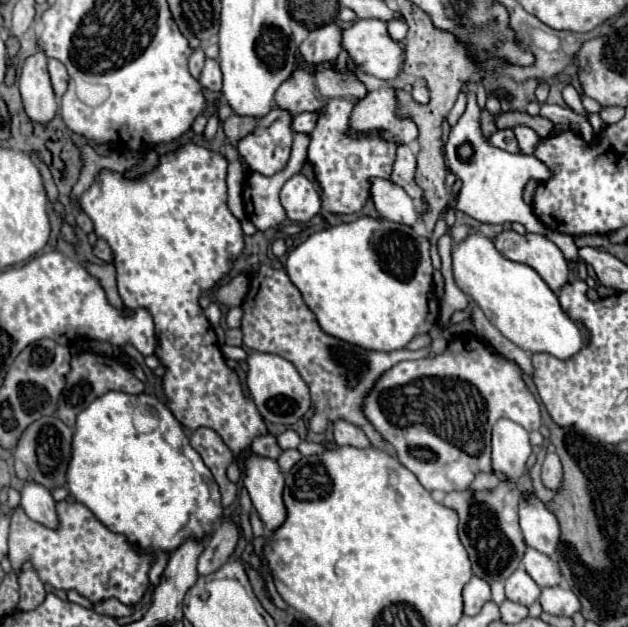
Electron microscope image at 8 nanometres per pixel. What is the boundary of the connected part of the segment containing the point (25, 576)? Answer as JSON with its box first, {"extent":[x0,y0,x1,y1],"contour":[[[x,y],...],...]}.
{"extent":[19,561,43,611],"contour":[[[25,561],[19,573],[19,609],[27,611],[37,607],[41,601],[31,601],[31,589],[43,589],[43,583],[35,571],[35,567],[31,565],[31,561]]]}

